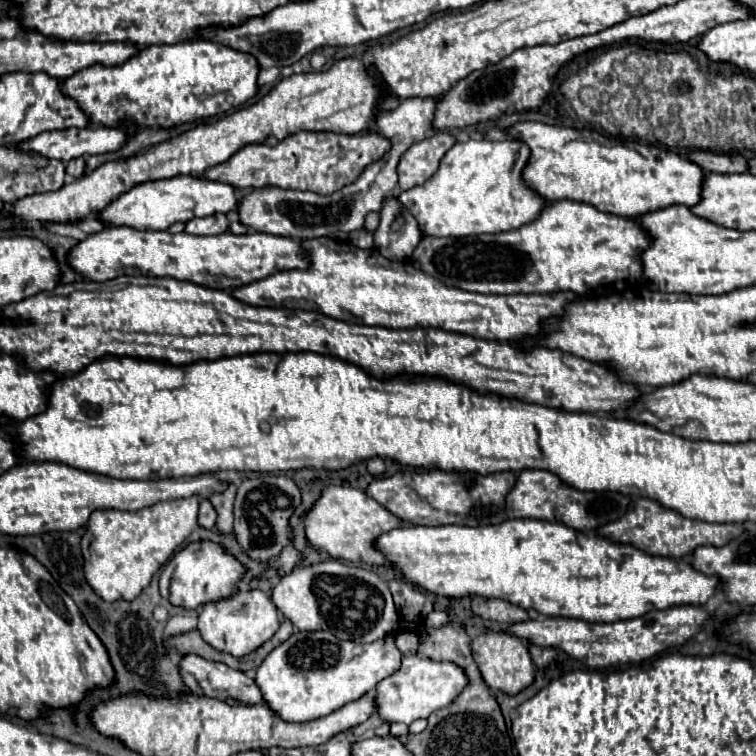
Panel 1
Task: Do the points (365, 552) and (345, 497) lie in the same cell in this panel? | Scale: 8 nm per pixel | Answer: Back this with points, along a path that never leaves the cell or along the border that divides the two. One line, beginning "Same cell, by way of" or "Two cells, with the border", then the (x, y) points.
Same cell, by way of (361, 536), (355, 525), (350, 516)

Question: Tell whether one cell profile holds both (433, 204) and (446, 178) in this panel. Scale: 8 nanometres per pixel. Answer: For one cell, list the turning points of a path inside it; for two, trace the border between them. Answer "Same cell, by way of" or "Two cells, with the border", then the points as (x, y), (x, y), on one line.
Same cell, by way of (443, 192)

